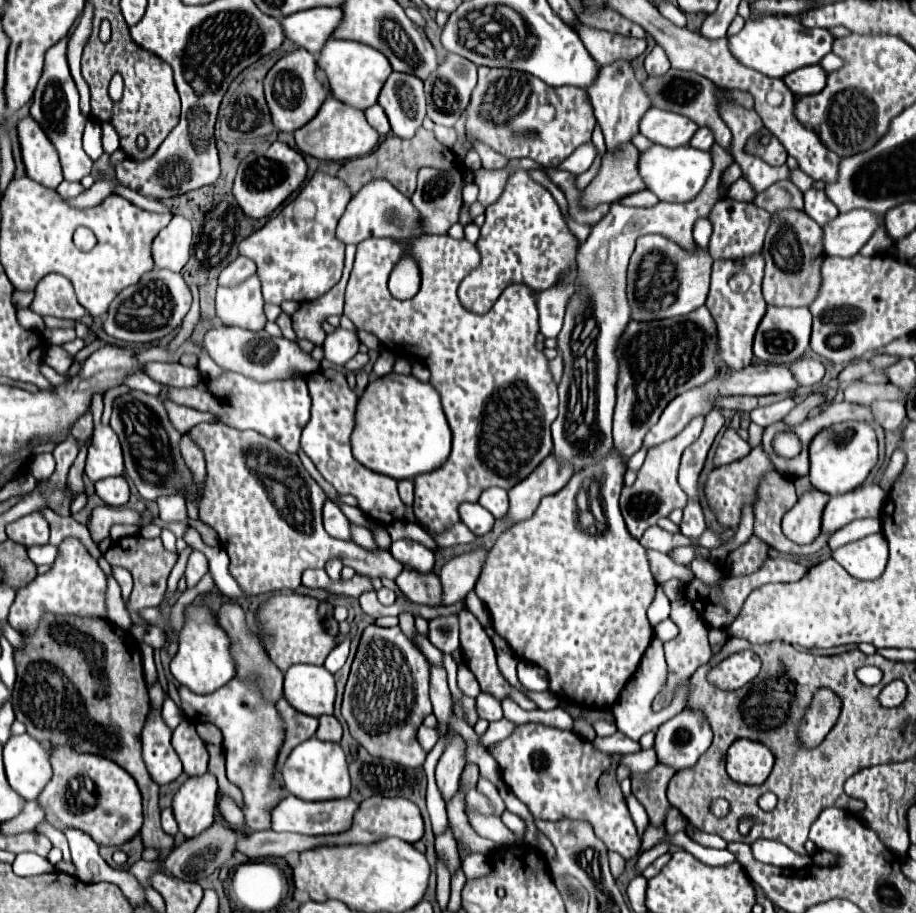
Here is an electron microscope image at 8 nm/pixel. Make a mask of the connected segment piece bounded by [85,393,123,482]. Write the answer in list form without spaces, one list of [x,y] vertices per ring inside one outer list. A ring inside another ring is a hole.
[[[95,394],[91,403],[93,415],[93,440],[89,446],[87,462],[85,462],[85,474],[97,482],[109,476],[119,476],[123,472],[123,458],[119,448],[119,438],[111,430],[111,426],[101,422],[104,409],[104,395]]]

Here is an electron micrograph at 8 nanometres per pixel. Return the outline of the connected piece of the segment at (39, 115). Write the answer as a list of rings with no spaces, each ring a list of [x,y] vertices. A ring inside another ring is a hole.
[[[69,36],[61,38],[61,42],[51,46],[51,50],[47,50],[47,54],[45,54],[43,76],[41,76],[41,80],[37,84],[37,90],[33,94],[31,116],[41,124],[41,128],[49,136],[49,140],[55,144],[55,148],[59,152],[59,158],[61,158],[61,166],[63,166],[63,178],[65,180],[81,180],[83,176],[91,174],[93,162],[81,146],[81,136],[83,136],[83,128],[85,128],[87,118],[81,114],[79,92],[77,92],[75,82],[69,74],[67,42],[69,42]]]

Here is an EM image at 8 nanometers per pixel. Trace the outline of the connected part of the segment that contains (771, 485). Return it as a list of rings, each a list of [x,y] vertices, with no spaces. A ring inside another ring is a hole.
[[[771,472],[771,474],[767,474],[767,476],[763,478],[759,490],[761,490],[761,492],[759,492],[759,498],[757,498],[757,502],[755,502],[755,536],[759,536],[763,542],[767,542],[769,546],[773,546],[773,548],[779,550],[781,554],[813,554],[813,552],[821,550],[821,548],[827,544],[829,538],[821,534],[813,544],[809,544],[809,546],[797,546],[797,544],[793,544],[791,540],[787,540],[785,534],[781,532],[781,518],[783,518],[785,512],[787,512],[791,506],[795,506],[795,502],[797,502],[795,486],[793,486],[793,482],[789,482],[789,478],[779,476],[777,472]]]

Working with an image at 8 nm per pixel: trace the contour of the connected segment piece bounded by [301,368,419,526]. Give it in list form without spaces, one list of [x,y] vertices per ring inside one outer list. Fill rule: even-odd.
[[[319,368],[305,380],[311,396],[311,418],[303,428],[301,448],[313,460],[321,476],[329,484],[333,484],[339,494],[355,496],[359,500],[359,508],[365,512],[365,516],[375,520],[375,524],[387,526],[393,520],[409,520],[413,524],[419,524],[413,510],[401,502],[397,494],[397,480],[365,468],[351,454],[349,436],[355,426],[353,416],[357,406],[357,394],[347,386],[345,374],[335,368]]]

